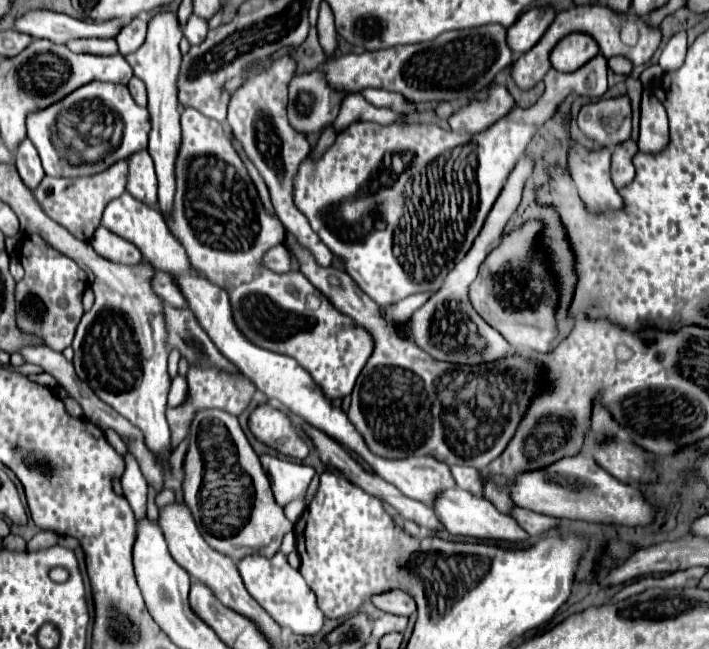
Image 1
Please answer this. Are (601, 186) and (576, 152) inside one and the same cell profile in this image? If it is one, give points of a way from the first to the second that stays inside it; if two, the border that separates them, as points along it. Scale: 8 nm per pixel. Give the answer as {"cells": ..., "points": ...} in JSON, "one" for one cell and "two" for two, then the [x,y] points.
{"cells":"one","points":[[586,169]]}

